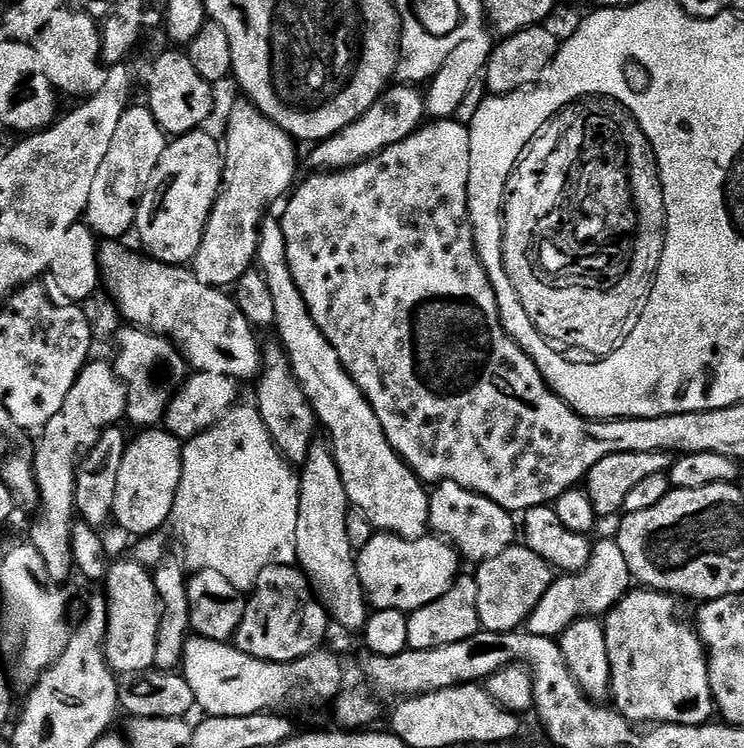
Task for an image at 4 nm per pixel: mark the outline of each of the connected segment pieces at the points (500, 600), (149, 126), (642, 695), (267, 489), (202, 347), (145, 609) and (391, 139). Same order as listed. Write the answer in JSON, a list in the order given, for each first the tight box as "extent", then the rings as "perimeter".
[{"extent":[475,546,554,632],"perimeter":[[[513,546],[502,550],[498,558],[484,560],[475,569],[478,586],[478,618],[485,632],[514,632],[527,621],[554,579],[554,569],[534,550]]]},{"extent":[86,106,169,241],"perimeter":[[[129,106],[125,110],[122,122],[118,122],[118,130],[110,141],[110,151],[106,153],[90,189],[86,223],[97,237],[105,241],[119,241],[135,229],[142,194],[146,194],[146,186],[150,186],[150,178],[169,143],[169,137],[158,126],[148,107]]]},{"extent":[602,590,714,726],"perimeter":[[[632,590],[602,620],[606,634],[606,654],[610,658],[612,675],[610,700],[616,711],[637,726],[706,724],[714,716],[704,643],[700,641],[699,632],[689,621],[687,624],[680,620],[680,608],[676,604],[679,604],[677,597],[666,592]]]},{"extent":[170,406,300,590],"perimeter":[[[237,406],[228,413],[228,416],[208,432],[196,436],[193,440],[187,441],[182,448],[184,457],[182,458],[182,478],[178,486],[178,494],[174,498],[174,506],[170,517],[170,529],[174,535],[180,539],[180,544],[184,547],[182,559],[192,572],[206,570],[218,570],[220,580],[227,582],[236,590],[251,590],[258,582],[258,574],[275,564],[297,563],[296,558],[296,531],[298,530],[298,498],[300,497],[300,478],[297,469],[285,460],[284,456],[274,446],[266,426],[262,422],[260,412],[254,406]]]},{"extent":[108,248,262,382],"perimeter":[[[116,248],[108,252],[108,272],[112,272],[112,284],[120,284],[120,288],[116,288],[111,299],[115,300],[118,296],[124,296],[124,300],[132,300],[132,304],[124,304],[124,309],[119,312],[119,315],[123,319],[128,319],[125,321],[129,325],[151,330],[156,334],[173,332],[177,342],[184,347],[185,354],[183,355],[187,363],[195,371],[222,374],[237,382],[255,381],[262,371],[262,344],[261,341],[256,341],[257,333],[246,318],[246,314],[238,310],[235,299],[219,287],[200,282],[195,273],[187,267],[163,264],[161,260],[140,256],[135,256],[132,250],[126,251],[123,256],[116,256]]]},{"extent":[104,558,160,677],"perimeter":[[[135,558],[120,560],[111,565],[107,577],[108,634],[104,650],[112,671],[121,677],[156,668],[154,650],[158,647],[158,622],[160,621],[159,594],[155,575]]]},{"extent":[308,83,426,172],"perimeter":[[[397,83],[385,88],[384,93],[376,99],[374,106],[354,122],[350,122],[338,134],[319,141],[308,156],[309,169],[326,172],[339,172],[352,168],[356,164],[377,156],[382,150],[410,138],[421,127],[426,116],[424,106],[425,93],[419,87]]]}]

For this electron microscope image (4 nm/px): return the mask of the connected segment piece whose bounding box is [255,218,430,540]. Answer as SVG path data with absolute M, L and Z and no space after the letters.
M265 219L260 225L260 241L257 244L255 263L270 286L270 294L274 298L274 332L277 332L279 343L283 344L290 358L290 366L314 410L319 427L328 431L327 443L338 462L338 470L342 474L342 486L346 486L348 503L352 508L362 510L372 524L373 529L390 532L407 540L417 540L419 536L429 535L428 497L425 485L410 471L404 459L390 446L386 434L382 430L382 422L378 422L378 414L366 402L362 390L350 378L350 374L342 366L338 358L338 350L318 330L310 310L306 306L306 298L302 298L302 290L298 290L298 282L294 282L294 274L290 274L290 262L286 258L286 234L282 230L280 220Z

